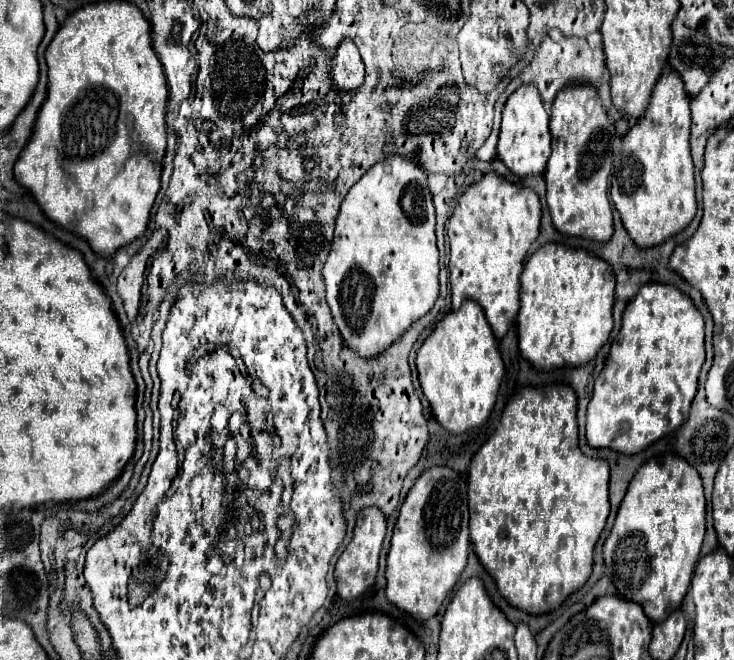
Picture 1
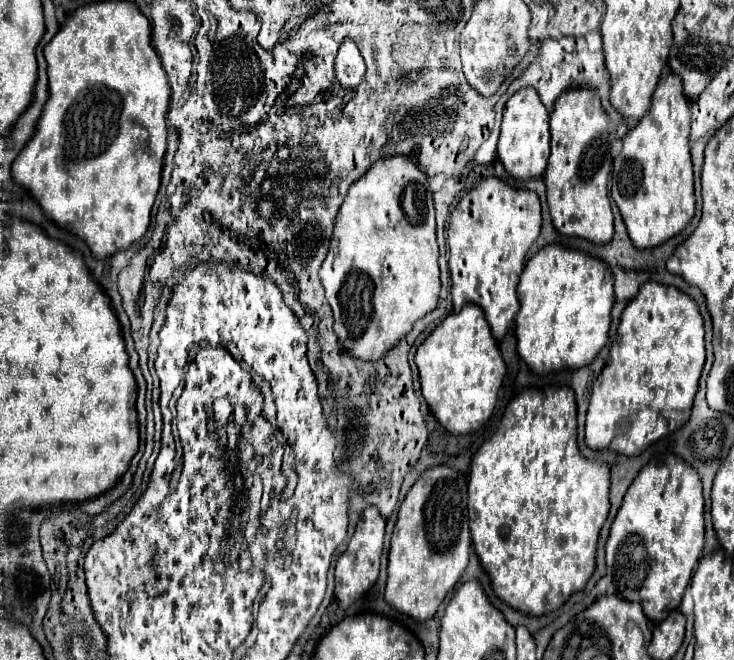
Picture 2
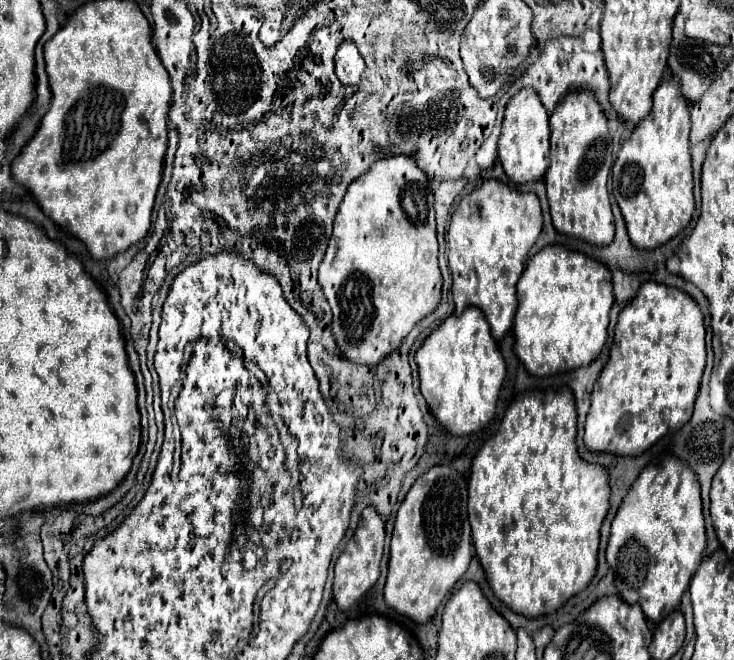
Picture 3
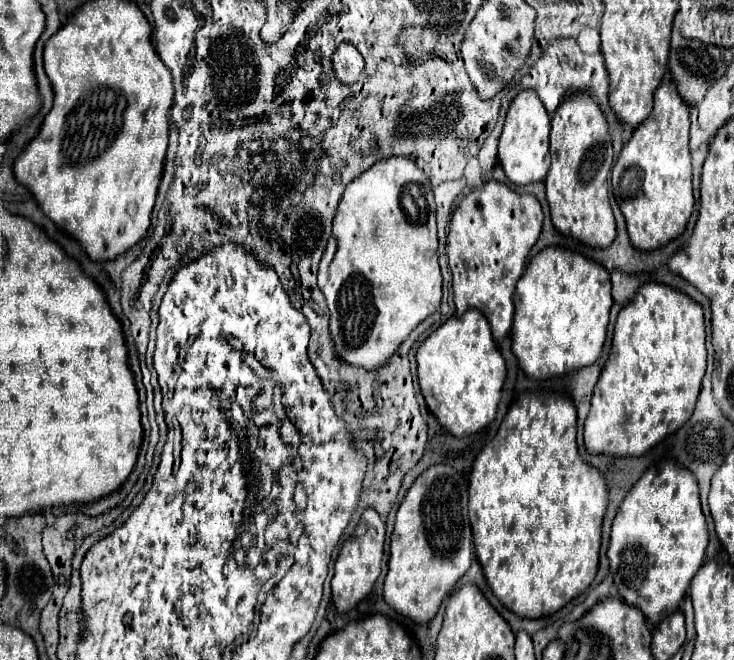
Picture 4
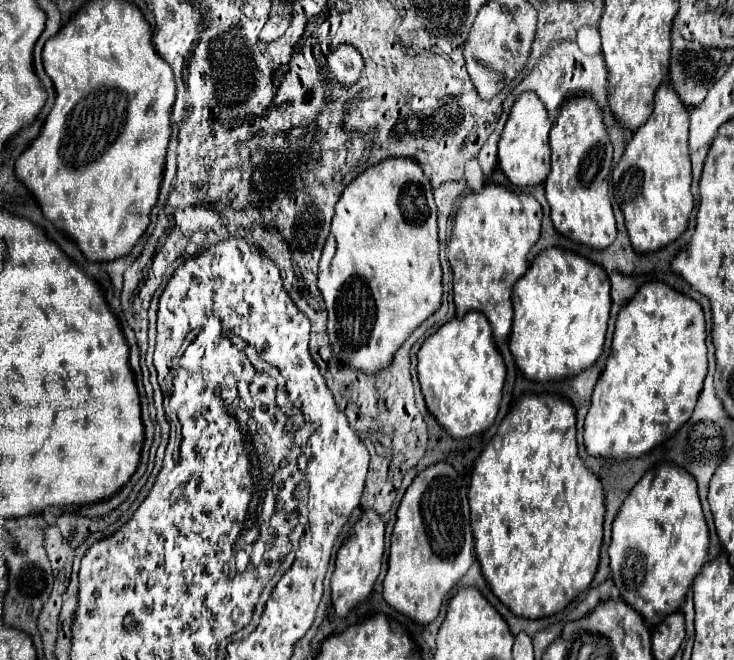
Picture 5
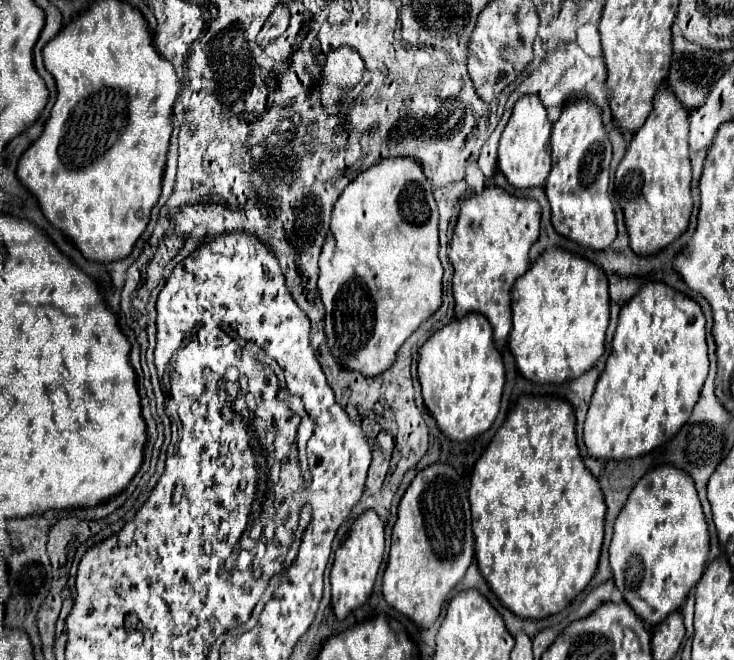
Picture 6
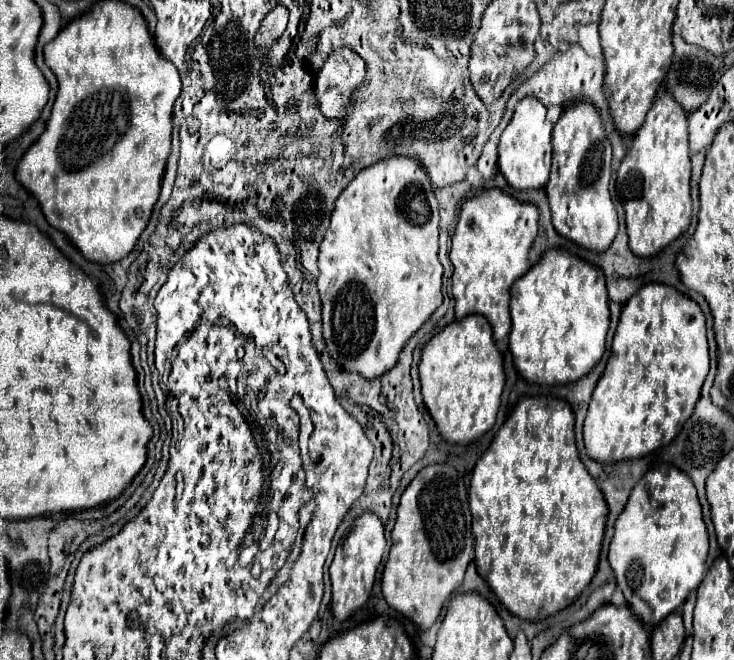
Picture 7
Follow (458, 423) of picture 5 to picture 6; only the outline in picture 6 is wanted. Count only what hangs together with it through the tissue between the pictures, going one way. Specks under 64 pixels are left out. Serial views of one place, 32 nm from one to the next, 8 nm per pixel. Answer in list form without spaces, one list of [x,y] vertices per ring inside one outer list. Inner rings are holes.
[[[470,312],[462,320],[452,320],[442,330],[432,334],[420,348],[418,380],[422,384],[422,396],[426,408],[436,418],[440,430],[450,440],[468,440],[486,432],[496,420],[504,386],[504,364],[500,352],[494,346],[492,326],[488,324],[488,320],[482,314]]]

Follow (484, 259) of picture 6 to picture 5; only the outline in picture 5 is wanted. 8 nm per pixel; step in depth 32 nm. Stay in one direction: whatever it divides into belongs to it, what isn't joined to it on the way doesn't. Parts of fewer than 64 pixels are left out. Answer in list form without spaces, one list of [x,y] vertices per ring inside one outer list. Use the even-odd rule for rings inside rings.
[[[488,182],[480,192],[462,198],[448,242],[454,272],[456,318],[468,310],[482,312],[492,324],[496,340],[506,340],[512,328],[512,288],[528,268],[528,252],[542,226],[542,208],[532,194],[514,194],[502,184]]]

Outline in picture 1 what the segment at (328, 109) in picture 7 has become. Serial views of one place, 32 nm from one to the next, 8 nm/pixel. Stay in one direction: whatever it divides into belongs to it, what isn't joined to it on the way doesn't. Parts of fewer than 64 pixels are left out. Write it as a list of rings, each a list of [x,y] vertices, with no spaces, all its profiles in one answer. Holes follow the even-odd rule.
[[[342,40],[330,62],[332,86],[340,92],[354,90],[364,82],[364,64],[352,40]]]

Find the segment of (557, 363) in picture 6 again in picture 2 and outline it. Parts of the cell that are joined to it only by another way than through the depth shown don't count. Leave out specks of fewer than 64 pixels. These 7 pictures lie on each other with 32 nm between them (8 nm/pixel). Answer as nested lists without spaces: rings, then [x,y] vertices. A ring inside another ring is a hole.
[[[548,244],[538,250],[528,262],[518,284],[520,310],[516,314],[516,338],[518,354],[536,374],[546,374],[560,370],[560,362],[568,368],[580,368],[590,364],[602,346],[608,342],[608,332],[612,324],[612,304],[614,304],[614,280],[608,272],[608,264],[592,258],[584,252],[564,248],[560,244]]]

